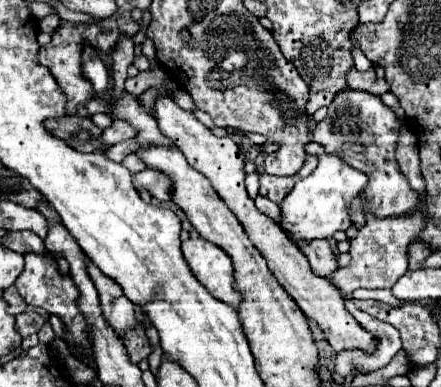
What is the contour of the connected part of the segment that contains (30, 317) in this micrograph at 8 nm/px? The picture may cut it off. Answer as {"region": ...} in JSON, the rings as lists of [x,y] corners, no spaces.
{"region":[[[26,310],[26,312],[16,316],[16,330],[20,332],[22,338],[26,338],[30,334],[36,334],[42,328],[42,324],[44,324],[44,318],[34,310],[32,312]]]}

